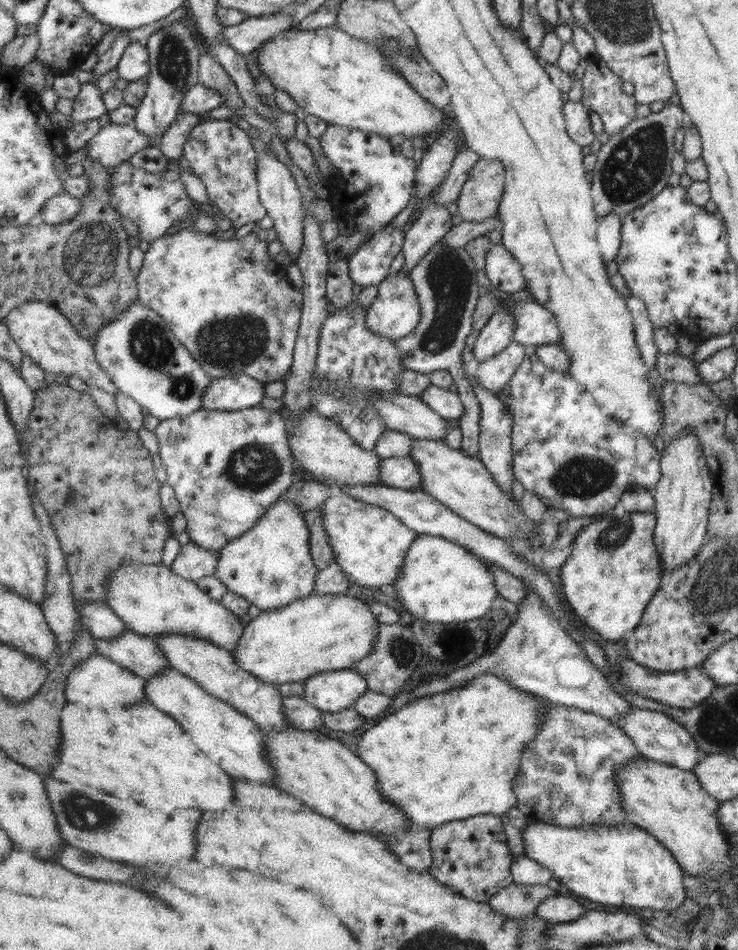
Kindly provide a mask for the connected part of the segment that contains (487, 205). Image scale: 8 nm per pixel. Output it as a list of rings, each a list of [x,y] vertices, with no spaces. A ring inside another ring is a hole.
[[[484,158],[470,168],[470,176],[454,204],[462,221],[482,221],[498,213],[504,194],[504,172],[502,162]]]

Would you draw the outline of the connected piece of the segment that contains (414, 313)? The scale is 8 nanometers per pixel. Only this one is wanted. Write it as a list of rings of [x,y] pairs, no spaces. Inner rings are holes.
[[[406,271],[390,272],[378,285],[378,295],[369,304],[366,311],[366,327],[382,337],[390,339],[404,338],[418,326],[420,320],[420,303],[414,289],[414,283]]]

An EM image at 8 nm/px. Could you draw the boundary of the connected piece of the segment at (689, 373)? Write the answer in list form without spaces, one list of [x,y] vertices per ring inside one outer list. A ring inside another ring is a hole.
[[[675,353],[656,356],[656,371],[665,380],[684,384],[704,384],[702,375],[698,373],[698,364],[688,357]]]

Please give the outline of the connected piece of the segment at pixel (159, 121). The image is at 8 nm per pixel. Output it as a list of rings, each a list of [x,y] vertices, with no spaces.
[[[170,22],[154,32],[144,42],[149,53],[149,75],[145,98],[134,116],[134,128],[152,137],[151,146],[161,146],[161,136],[172,124],[176,115],[181,111],[180,104],[192,86],[199,84],[199,59],[204,50],[201,47],[200,37],[193,27],[184,26],[182,22]]]

